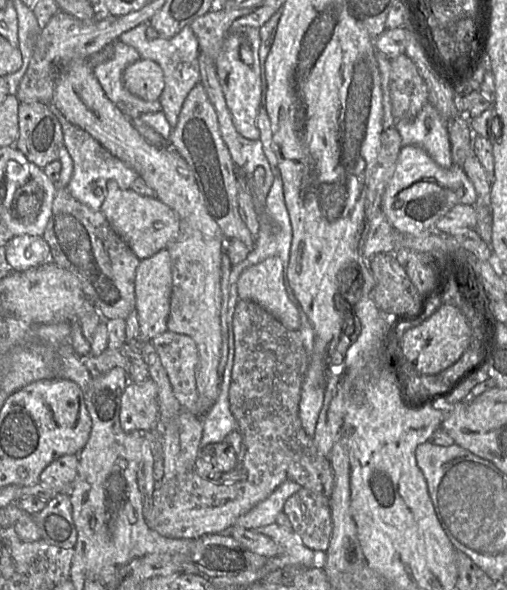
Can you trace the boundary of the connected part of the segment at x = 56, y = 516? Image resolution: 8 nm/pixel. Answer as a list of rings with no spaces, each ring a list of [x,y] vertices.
[[[58,493],[46,507],[32,516],[39,528],[40,540],[59,548],[74,548],[77,529],[72,516],[72,505],[67,493]]]

